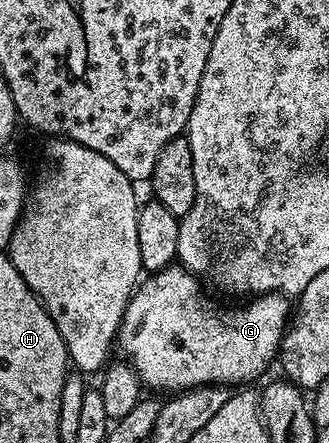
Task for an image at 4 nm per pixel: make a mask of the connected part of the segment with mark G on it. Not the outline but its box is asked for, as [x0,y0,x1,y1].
[116,265,292,393]

